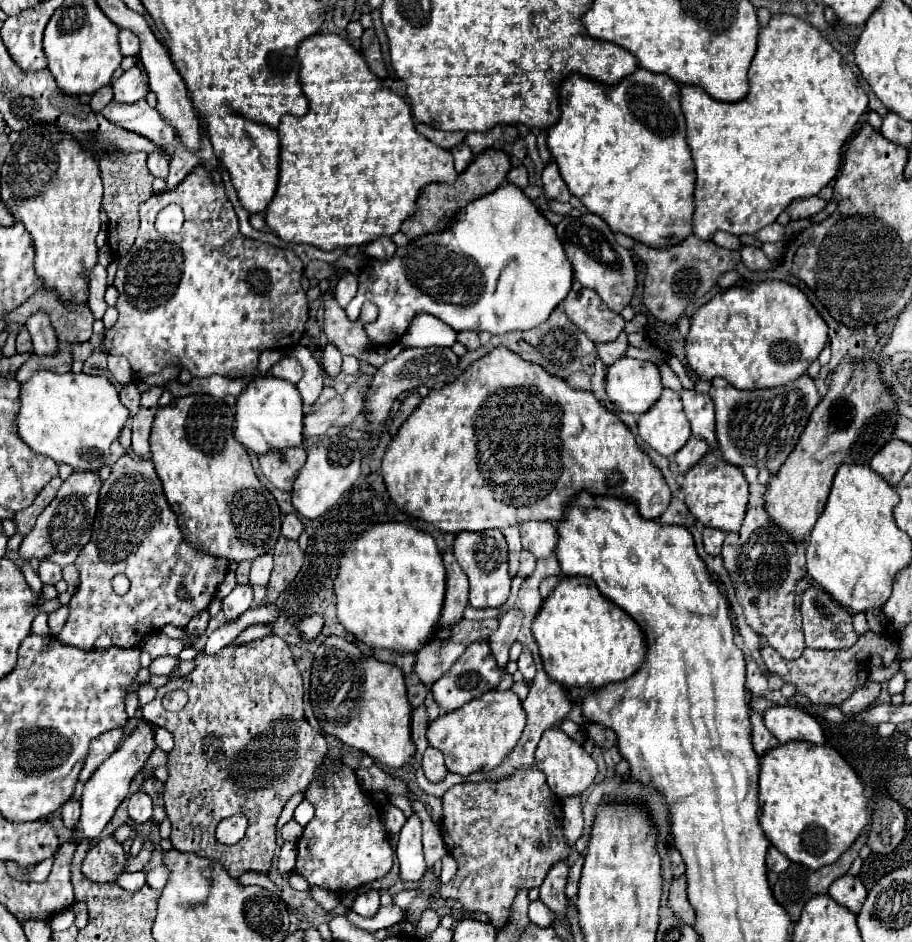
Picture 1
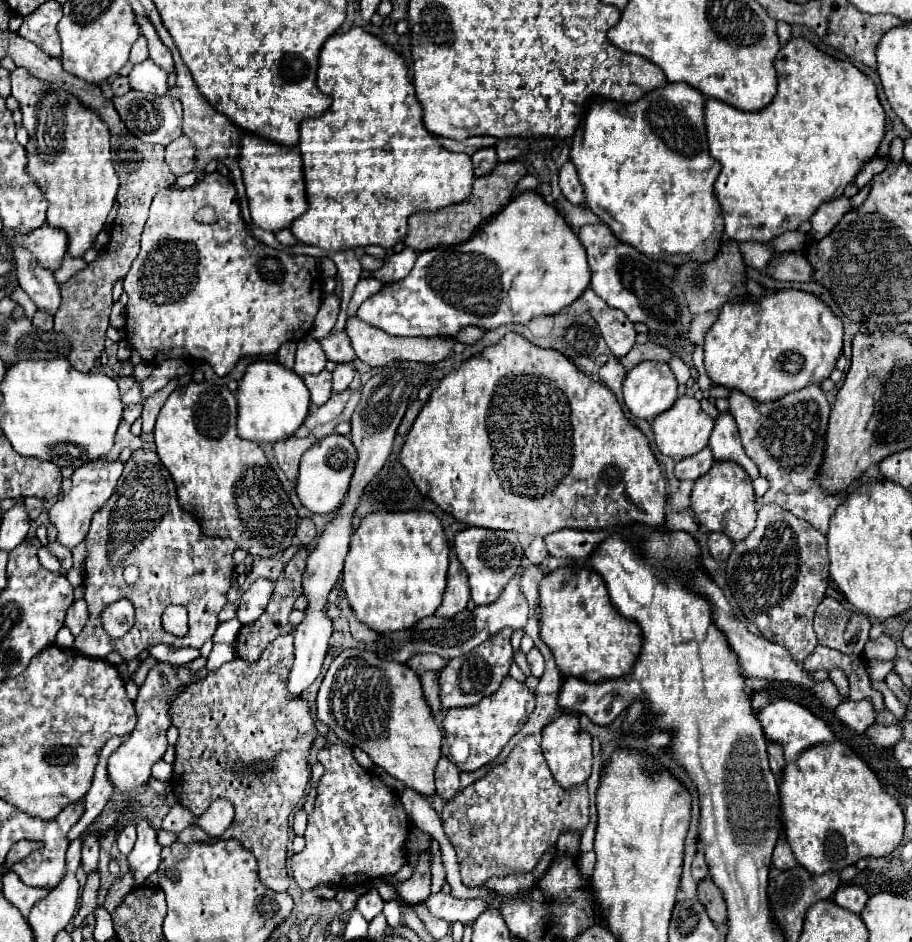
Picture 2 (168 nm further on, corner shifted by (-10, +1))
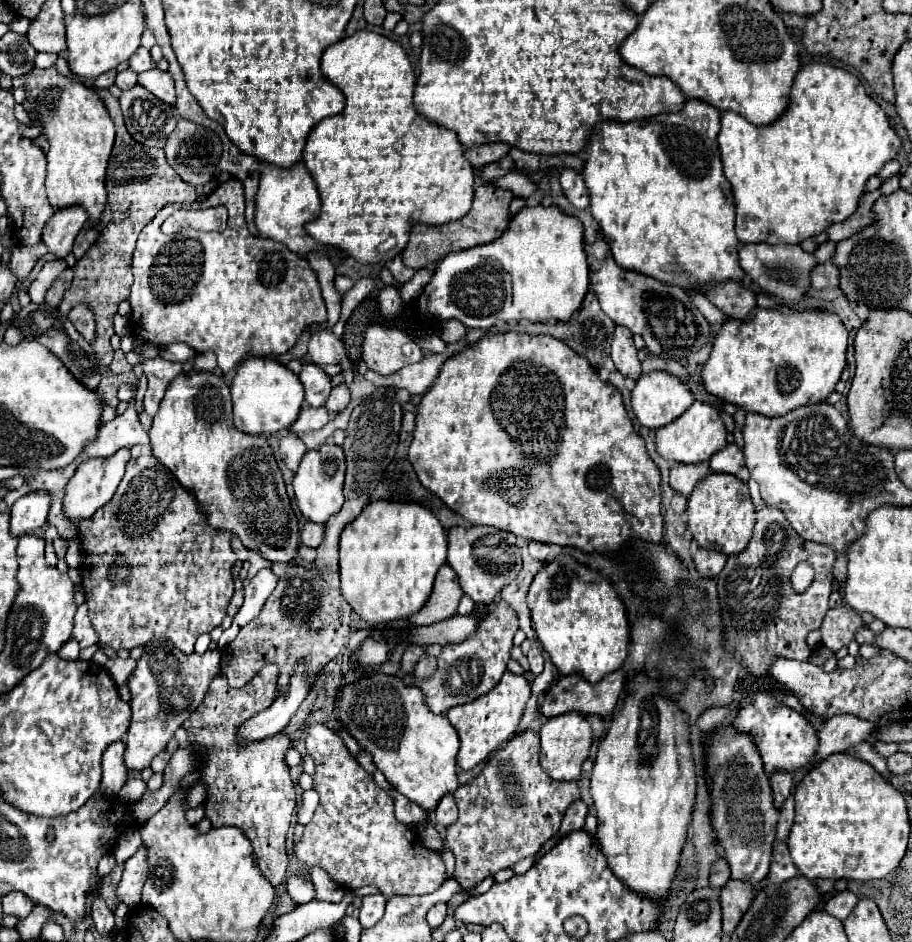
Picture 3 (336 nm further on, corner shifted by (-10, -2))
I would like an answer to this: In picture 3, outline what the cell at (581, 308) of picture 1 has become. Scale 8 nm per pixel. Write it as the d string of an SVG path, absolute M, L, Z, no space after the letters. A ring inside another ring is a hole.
M616 326L614 328L614 338L612 338L612 348L610 348L612 362L624 376L634 376L638 378L642 374L640 370L640 360L636 354L636 346L632 342L630 330L626 326Z

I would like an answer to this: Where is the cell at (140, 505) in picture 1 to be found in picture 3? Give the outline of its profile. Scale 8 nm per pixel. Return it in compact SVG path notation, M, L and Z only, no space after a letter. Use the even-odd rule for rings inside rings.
M140 456L140 458L132 458L126 466L126 474L114 494L114 498L102 506L100 510L94 512L92 518L82 520L78 524L80 528L80 544L84 550L84 560L80 566L82 572L82 590L84 590L84 598L86 598L86 606L88 606L88 616L92 622L94 632L98 634L98 646L100 648L112 648L112 650L132 650L136 646L146 646L148 642L156 640L156 638L172 638L174 646L184 652L184 654L192 654L194 652L194 642L200 634L208 634L212 632L216 626L222 624L224 616L226 616L226 606L234 594L234 582L232 582L232 566L236 562L236 554L232 550L232 534L230 532L222 532L222 530L214 530L208 526L206 518L202 512L198 512L198 506L194 502L194 496L184 490L178 480L172 476L172 472L158 462L154 456Z

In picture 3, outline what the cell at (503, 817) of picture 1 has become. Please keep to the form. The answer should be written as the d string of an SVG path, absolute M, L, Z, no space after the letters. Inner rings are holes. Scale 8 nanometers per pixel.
M530 728L516 738L512 738L504 748L500 748L494 758L484 766L484 770L464 786L458 786L454 800L458 804L458 820L446 828L446 846L456 856L454 880L460 886L478 886L484 878L496 874L498 870L512 868L524 858L532 858L546 840L550 840L562 822L566 808L580 798L580 788L576 782L556 782L548 778L538 762L540 738L538 730Z

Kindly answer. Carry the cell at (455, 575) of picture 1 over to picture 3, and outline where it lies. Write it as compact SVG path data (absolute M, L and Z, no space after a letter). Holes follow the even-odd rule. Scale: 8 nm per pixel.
M444 564L438 570L436 582L434 582L434 592L432 592L430 600L418 614L414 614L414 618L410 618L410 622L416 626L426 626L426 624L440 622L442 618L450 618L456 614L456 608L458 608L462 596L464 596L464 592L460 588L458 576L454 574L454 570L448 564Z

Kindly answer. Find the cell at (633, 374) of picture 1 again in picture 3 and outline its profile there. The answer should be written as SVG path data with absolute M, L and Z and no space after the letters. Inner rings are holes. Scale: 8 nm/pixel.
M654 370L636 380L630 404L642 426L660 428L676 420L692 402L694 396L680 378Z

